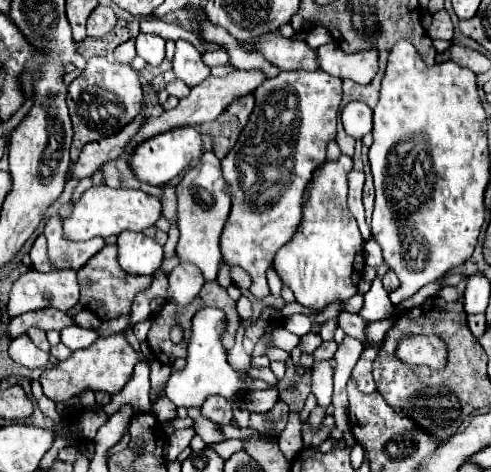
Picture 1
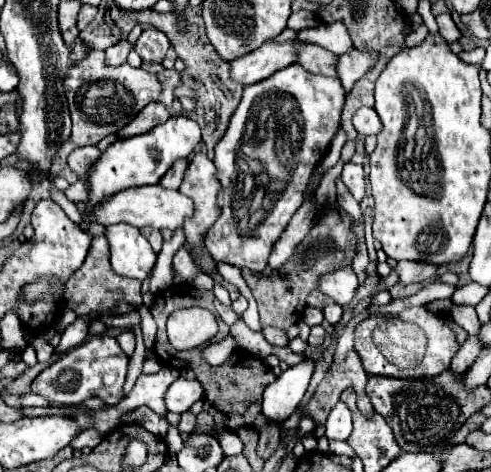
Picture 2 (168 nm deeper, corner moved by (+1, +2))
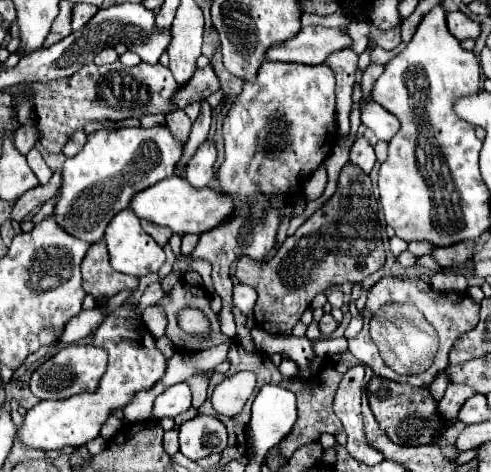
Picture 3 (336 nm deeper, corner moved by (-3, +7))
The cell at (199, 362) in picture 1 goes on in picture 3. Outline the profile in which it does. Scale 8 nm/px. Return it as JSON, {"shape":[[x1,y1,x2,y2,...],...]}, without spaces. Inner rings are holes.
{"shape":[[179,382,169,386,163,394,155,400,155,420,161,420,163,416,175,418,181,412,187,412,191,408,191,388,187,382]]}

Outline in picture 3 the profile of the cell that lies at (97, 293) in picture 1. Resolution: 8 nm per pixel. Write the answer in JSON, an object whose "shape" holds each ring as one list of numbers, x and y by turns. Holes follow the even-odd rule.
{"shape":[[105,240,91,244,87,256,81,262,81,274,83,290,91,294,95,300,111,298,121,290,135,290,139,286,139,278,119,274,111,268]]}

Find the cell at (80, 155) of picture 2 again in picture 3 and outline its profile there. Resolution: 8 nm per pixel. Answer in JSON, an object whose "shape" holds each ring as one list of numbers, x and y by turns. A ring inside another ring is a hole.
{"shape":[[75,132,75,136,65,144,65,148,63,148,63,154,65,156,75,156,83,146,85,146,85,142,87,142,87,134,85,132]]}

